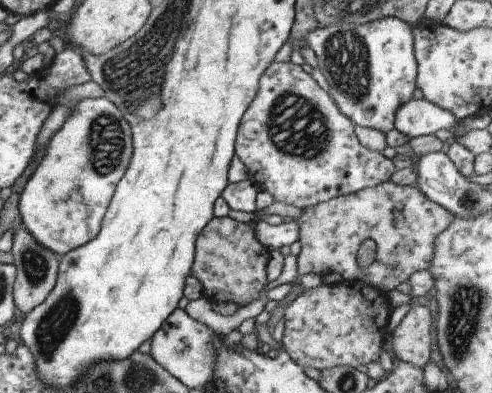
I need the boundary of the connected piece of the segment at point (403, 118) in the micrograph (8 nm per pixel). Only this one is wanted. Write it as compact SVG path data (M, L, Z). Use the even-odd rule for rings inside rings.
M425 99L409 100L394 114L394 128L409 138L433 135L440 128L453 130L458 124L450 112Z

